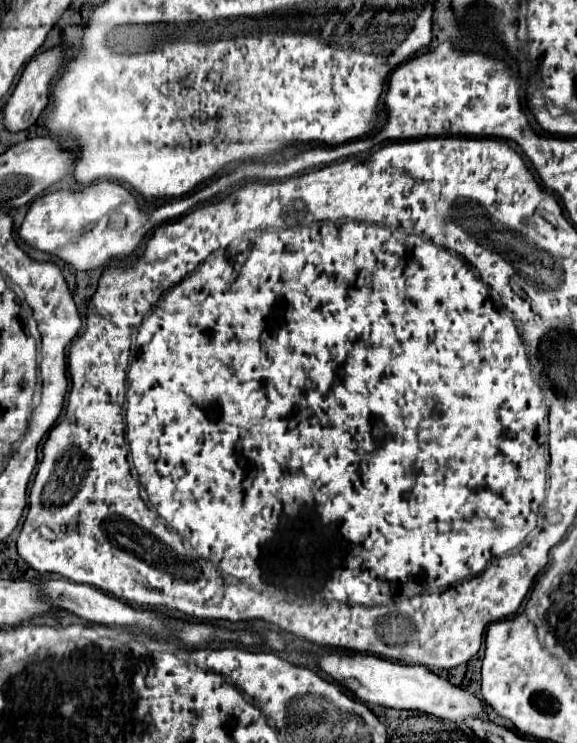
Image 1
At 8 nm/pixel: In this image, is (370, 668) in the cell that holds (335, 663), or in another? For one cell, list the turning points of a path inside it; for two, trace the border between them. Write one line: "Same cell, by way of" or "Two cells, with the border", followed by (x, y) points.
Same cell, by way of (334, 670)

